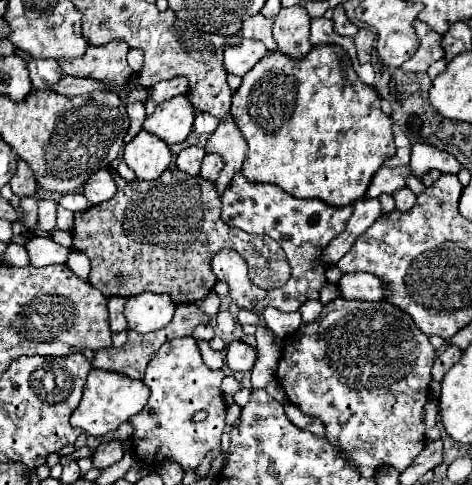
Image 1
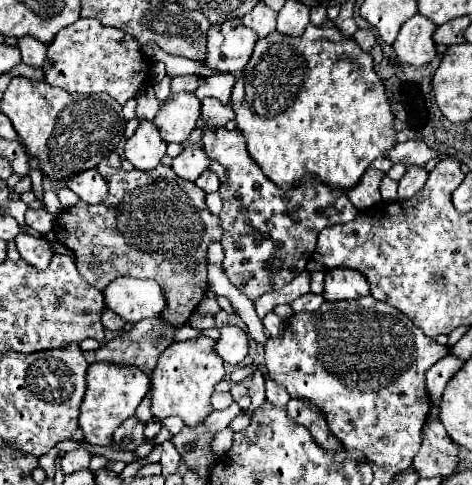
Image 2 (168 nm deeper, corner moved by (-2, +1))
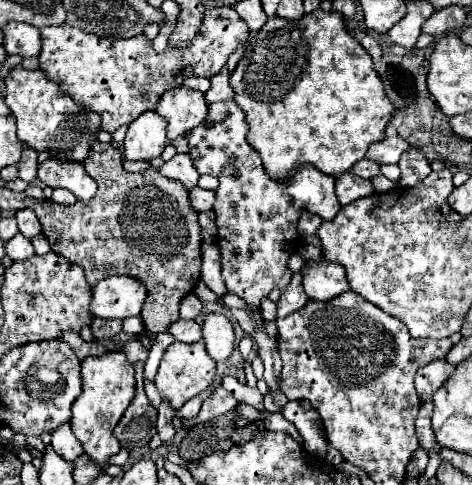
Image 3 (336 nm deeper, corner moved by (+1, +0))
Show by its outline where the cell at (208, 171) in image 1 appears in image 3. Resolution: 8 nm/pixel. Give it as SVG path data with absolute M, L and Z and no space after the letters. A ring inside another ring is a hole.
M192 188L190 192L190 204L192 208L196 208L196 212L206 212L206 210L212 210L212 204L214 204L214 192L210 190L202 190L202 188Z

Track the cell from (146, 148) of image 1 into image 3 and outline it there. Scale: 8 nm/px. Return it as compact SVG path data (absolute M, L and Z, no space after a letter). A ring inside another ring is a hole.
M142 112L130 126L124 138L126 160L154 160L162 154L166 138L166 120L156 112Z

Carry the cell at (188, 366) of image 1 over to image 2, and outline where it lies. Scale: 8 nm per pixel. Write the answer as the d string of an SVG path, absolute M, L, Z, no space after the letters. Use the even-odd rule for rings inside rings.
M209 337L177 341L167 347L151 373L151 415L165 419L177 415L187 427L197 427L213 411L211 393L219 381L225 377L225 365L219 355L215 355L215 341Z

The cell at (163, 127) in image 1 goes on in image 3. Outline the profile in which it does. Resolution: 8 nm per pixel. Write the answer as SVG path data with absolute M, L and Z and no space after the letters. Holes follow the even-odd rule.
M180 86L164 92L156 112L168 120L168 140L174 140L202 124L208 104L204 104L202 92Z

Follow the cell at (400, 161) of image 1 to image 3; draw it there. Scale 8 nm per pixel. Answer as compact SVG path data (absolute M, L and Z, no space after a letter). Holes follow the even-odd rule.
M358 160L352 168L352 174L356 174L356 176L362 176L362 178L372 178L374 174L378 174L380 172L380 166L376 166L376 164L370 164L370 160Z

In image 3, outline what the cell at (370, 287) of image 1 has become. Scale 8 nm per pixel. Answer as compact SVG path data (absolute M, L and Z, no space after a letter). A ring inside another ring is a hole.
M308 260L300 272L302 272L304 292L312 300L324 302L324 300L330 300L332 296L338 296L340 292L350 290L348 280L344 276L344 268L340 268L340 264L336 262Z

